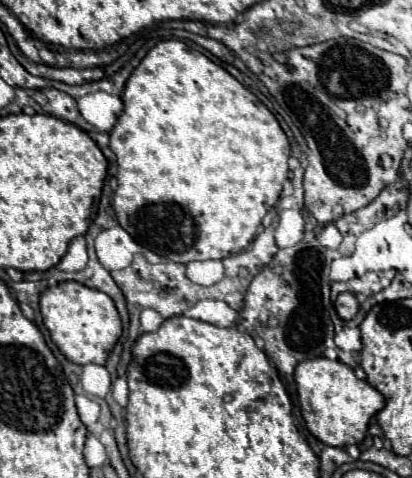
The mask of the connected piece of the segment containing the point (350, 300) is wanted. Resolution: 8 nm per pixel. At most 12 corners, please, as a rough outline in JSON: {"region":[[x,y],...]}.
{"region":[[339,293],[335,309],[341,319],[355,317],[359,303],[353,293]]}

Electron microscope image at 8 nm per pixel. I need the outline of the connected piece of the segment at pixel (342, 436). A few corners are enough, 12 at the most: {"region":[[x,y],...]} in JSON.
{"region":[[327,357],[293,371],[311,435],[361,443],[383,395]]}

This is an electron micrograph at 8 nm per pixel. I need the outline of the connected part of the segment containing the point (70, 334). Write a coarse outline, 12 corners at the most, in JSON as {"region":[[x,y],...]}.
{"region":[[77,281],[41,293],[51,341],[103,365],[123,331],[113,299]]}

